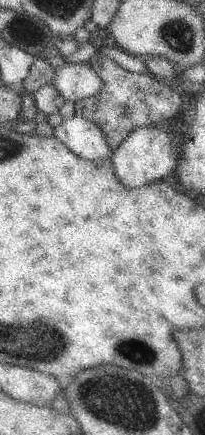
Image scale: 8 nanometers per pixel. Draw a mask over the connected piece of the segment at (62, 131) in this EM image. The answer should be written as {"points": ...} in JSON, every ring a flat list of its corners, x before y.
{"points":[[78,114,55,128,56,136,63,140,75,154,99,161,113,157,114,150,107,134,97,122]]}

